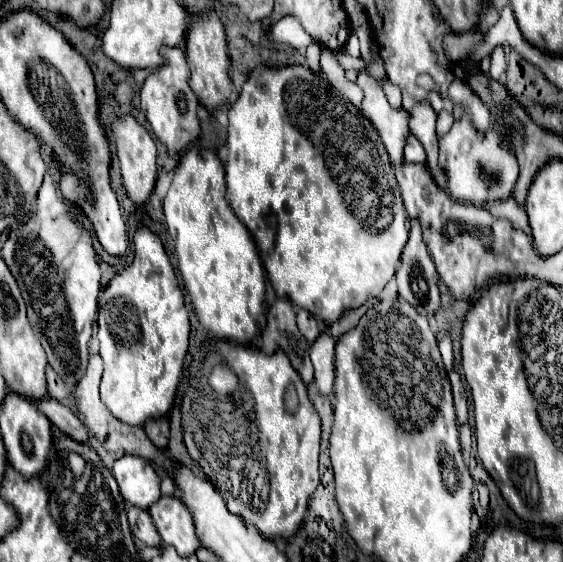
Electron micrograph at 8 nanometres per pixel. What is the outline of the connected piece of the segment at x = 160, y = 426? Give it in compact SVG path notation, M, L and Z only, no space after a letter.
M168 418L148 420L148 422L144 424L144 432L146 432L148 440L150 440L156 448L164 450L164 448L166 448L166 444L168 444L168 434L170 434L170 428L168 428Z

